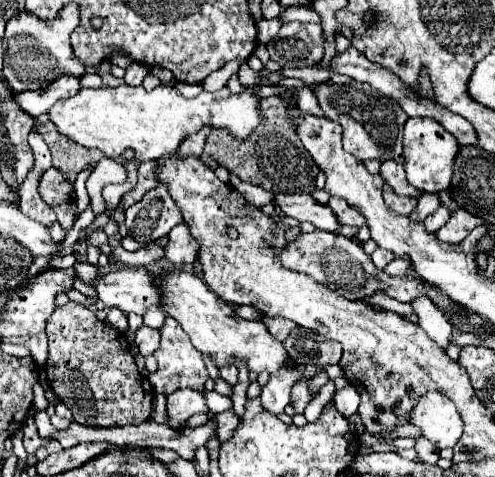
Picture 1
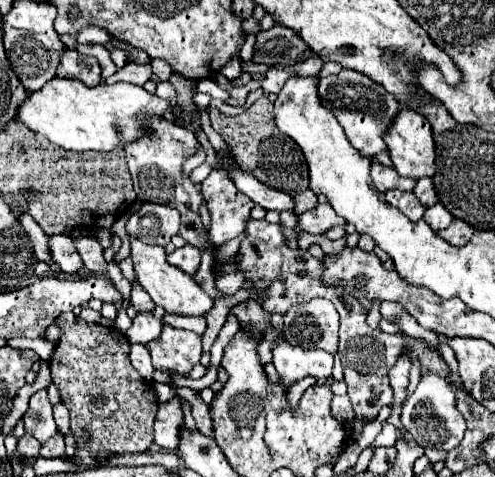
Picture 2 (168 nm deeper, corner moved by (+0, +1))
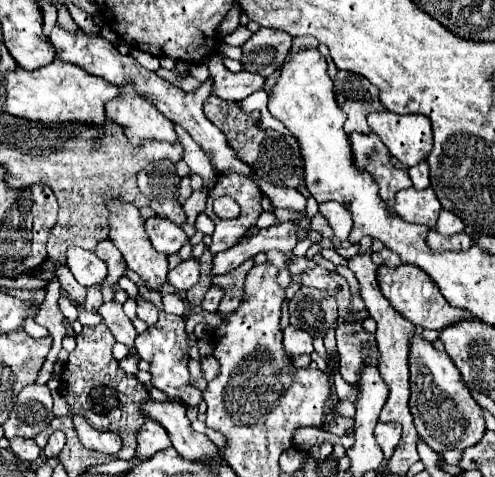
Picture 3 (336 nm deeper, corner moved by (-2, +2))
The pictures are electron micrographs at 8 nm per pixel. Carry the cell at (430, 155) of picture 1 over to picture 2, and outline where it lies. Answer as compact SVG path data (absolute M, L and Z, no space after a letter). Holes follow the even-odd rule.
M402 109L398 113L398 117L394 119L394 123L384 139L386 139L386 145L390 149L392 163L402 177L410 177L414 181L418 181L422 177L434 177L434 173L436 173L434 135L432 135L430 123L426 121L424 115L420 115L418 111L412 111L412 109Z

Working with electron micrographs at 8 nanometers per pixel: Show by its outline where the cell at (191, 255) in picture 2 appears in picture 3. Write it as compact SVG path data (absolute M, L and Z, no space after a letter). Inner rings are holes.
M196 258L184 260L180 266L168 272L168 282L176 290L190 290L200 280L200 264Z

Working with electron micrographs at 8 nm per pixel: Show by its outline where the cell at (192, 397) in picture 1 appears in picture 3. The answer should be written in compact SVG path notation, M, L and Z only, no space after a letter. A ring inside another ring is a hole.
M148 420L140 428L136 440L138 440L138 446L136 446L136 458L138 460L148 460L156 452L172 446L170 440L168 440L168 432L160 424L154 424L152 420Z

